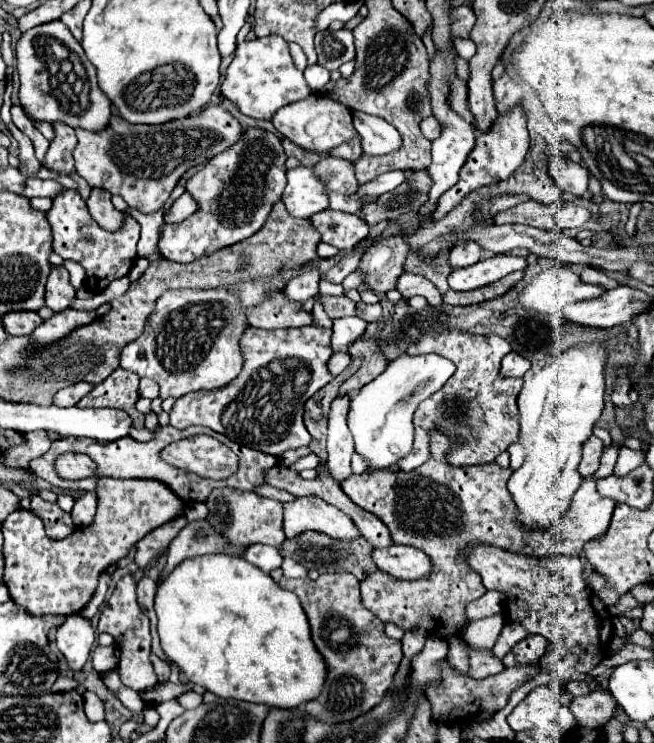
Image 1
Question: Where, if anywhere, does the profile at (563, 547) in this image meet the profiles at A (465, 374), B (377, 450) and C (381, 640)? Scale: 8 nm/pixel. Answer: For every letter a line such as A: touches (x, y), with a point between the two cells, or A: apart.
A: touches (444, 454)
B: touches (378, 471)
C: touches (367, 607)

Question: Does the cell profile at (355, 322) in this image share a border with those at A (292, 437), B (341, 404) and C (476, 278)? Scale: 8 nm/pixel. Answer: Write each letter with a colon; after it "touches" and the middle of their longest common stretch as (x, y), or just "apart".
A: touches (330, 340)
B: apart
C: apart

